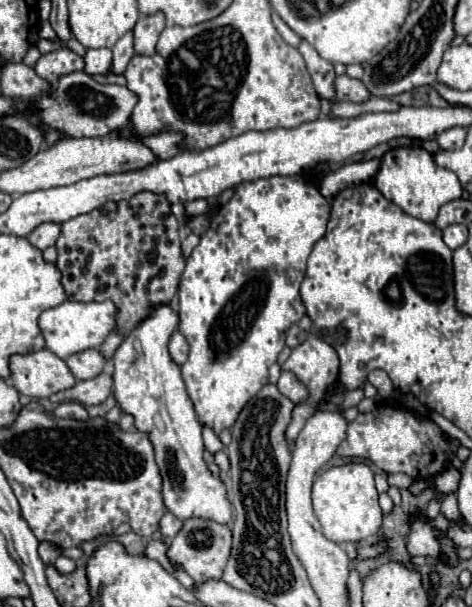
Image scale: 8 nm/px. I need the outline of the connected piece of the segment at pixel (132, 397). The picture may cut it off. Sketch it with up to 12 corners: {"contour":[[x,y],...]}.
{"contour":[[160,305],[112,357],[114,397],[154,443],[178,519],[232,519],[168,355]]}

